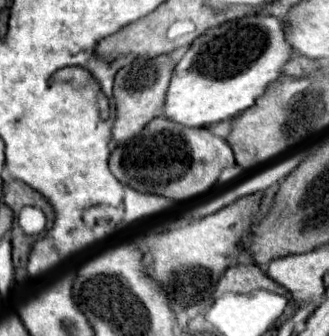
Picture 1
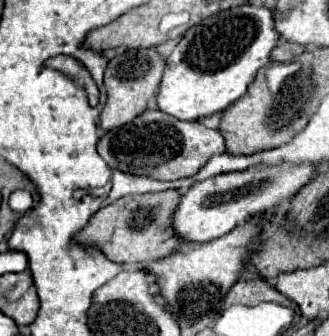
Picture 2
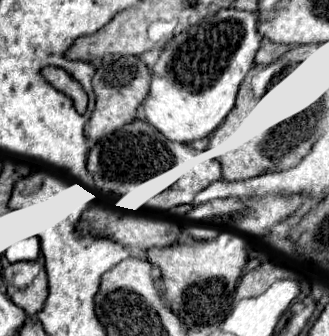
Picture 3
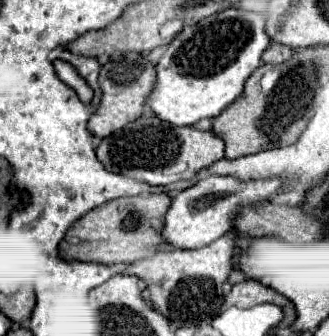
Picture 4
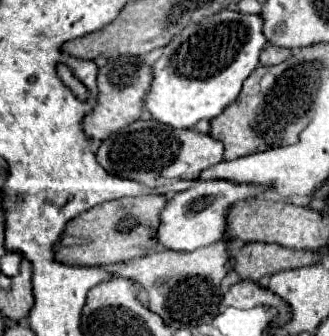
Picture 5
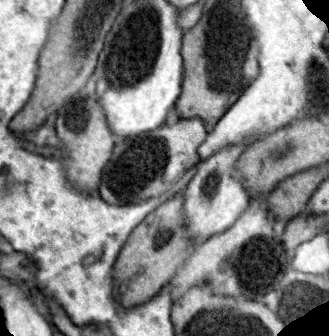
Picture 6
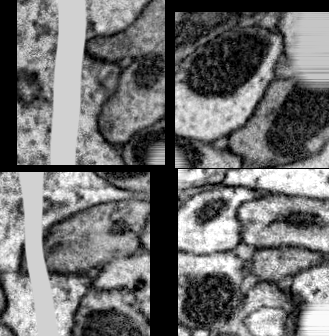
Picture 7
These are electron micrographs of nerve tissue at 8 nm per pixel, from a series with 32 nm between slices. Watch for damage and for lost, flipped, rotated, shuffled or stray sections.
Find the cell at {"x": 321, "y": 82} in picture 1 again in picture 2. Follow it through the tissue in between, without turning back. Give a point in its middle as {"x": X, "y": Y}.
{"x": 262, "y": 120}

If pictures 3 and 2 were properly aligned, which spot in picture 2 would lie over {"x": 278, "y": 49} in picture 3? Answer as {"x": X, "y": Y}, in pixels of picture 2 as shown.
{"x": 290, "y": 50}

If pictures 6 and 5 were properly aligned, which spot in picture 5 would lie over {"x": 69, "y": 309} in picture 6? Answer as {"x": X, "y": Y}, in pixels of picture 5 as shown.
{"x": 6, "y": 231}

